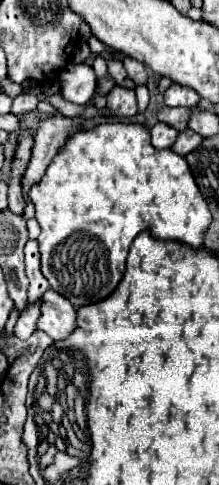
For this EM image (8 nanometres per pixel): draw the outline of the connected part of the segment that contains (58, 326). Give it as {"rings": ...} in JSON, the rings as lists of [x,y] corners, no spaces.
{"rings":[[[52,288],[42,294],[40,312],[42,314],[36,326],[52,340],[62,340],[76,328],[76,308],[68,302],[68,298],[54,292]]]}

